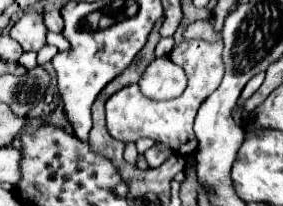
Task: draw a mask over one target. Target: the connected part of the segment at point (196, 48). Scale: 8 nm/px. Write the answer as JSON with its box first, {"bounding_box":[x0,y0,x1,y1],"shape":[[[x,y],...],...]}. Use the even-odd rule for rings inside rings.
{"bounding_box":[105,39,225,155],"shape":[[[183,39],[179,45],[175,45],[170,53],[170,60],[179,67],[183,67],[187,75],[187,89],[169,101],[155,101],[145,97],[137,85],[129,85],[121,91],[117,91],[113,97],[105,103],[106,126],[108,132],[127,143],[137,141],[139,137],[149,137],[157,143],[169,145],[177,155],[193,155],[197,149],[197,137],[193,133],[193,121],[201,107],[201,103],[221,85],[225,65],[221,59],[223,53],[223,41],[217,39],[215,43],[203,41],[203,39]]]}

